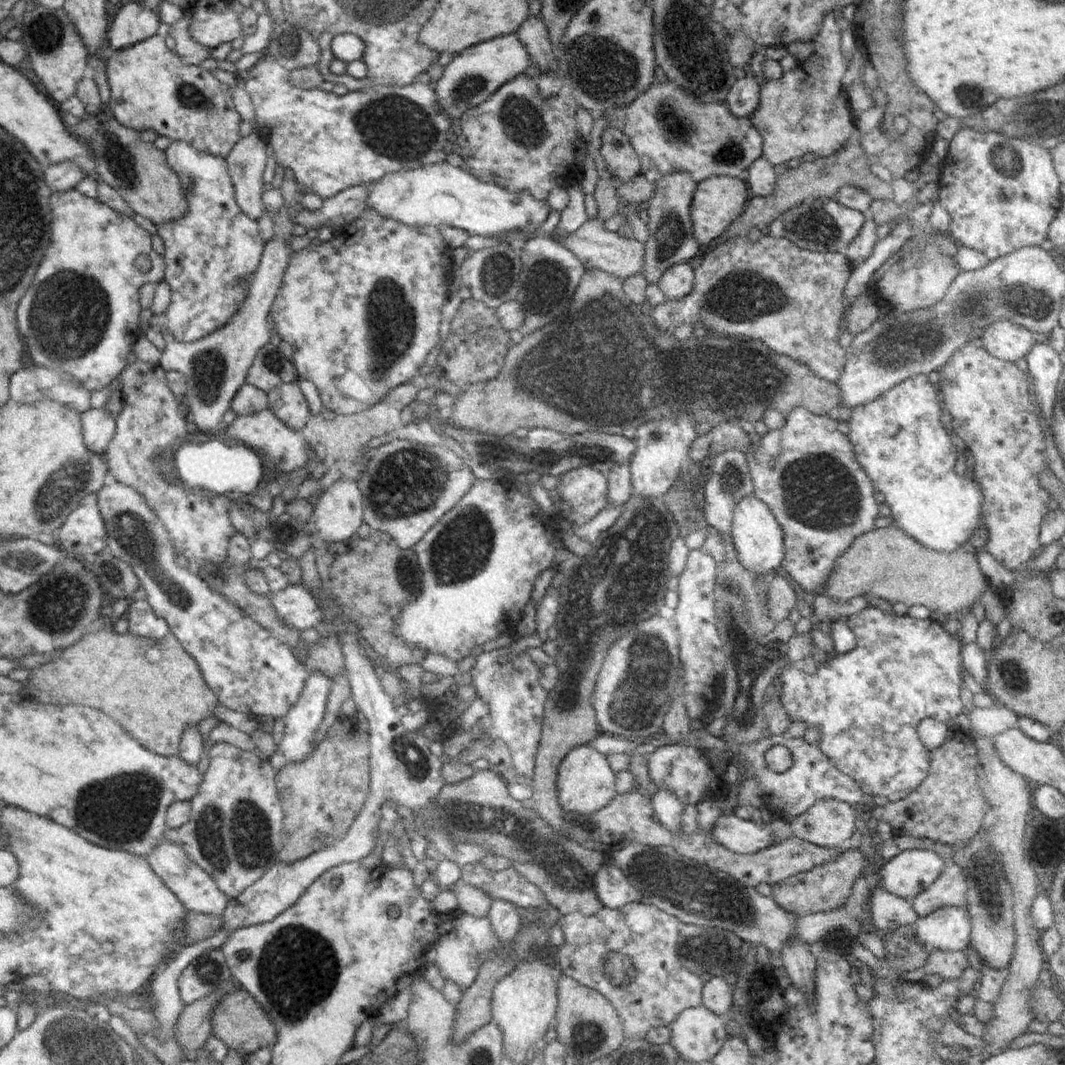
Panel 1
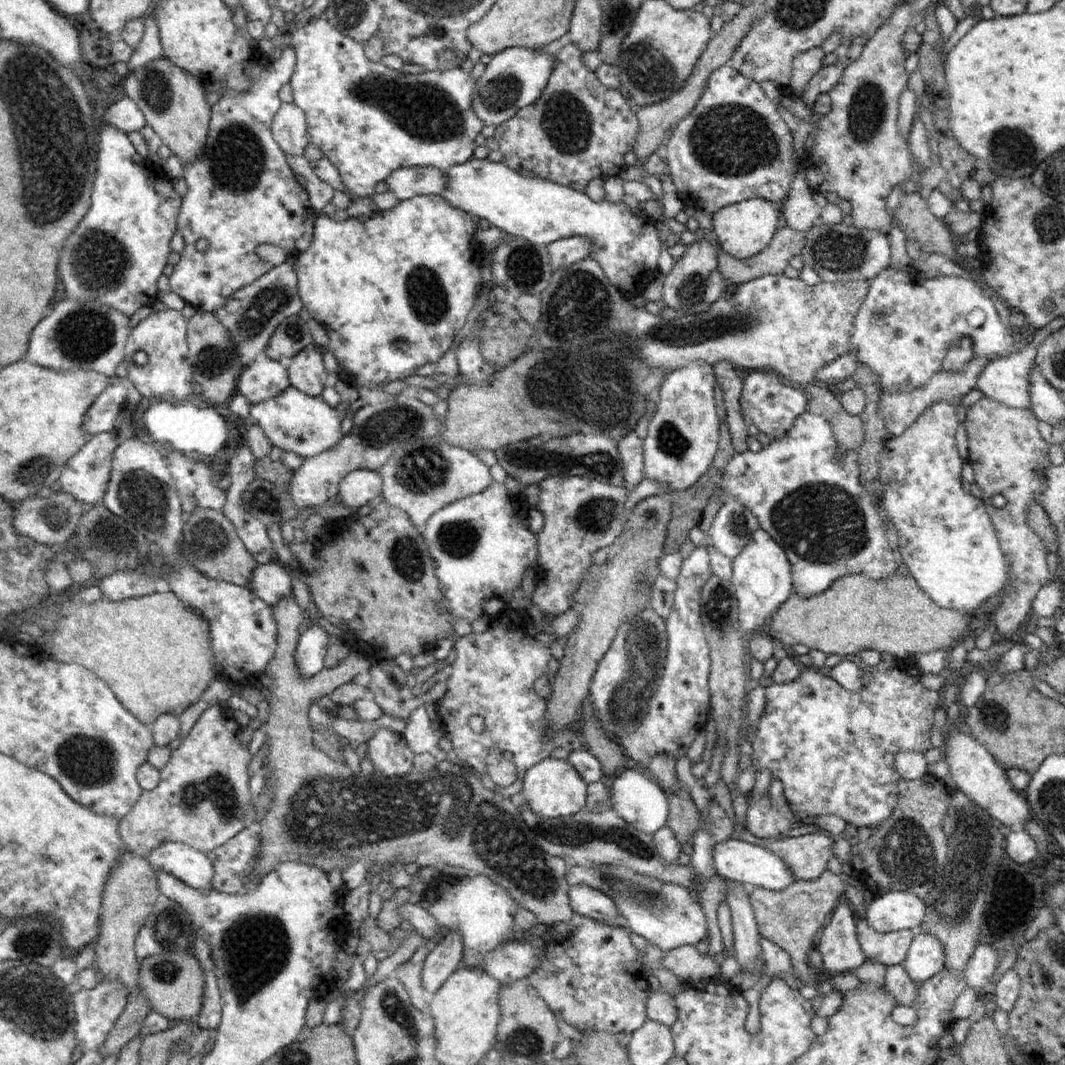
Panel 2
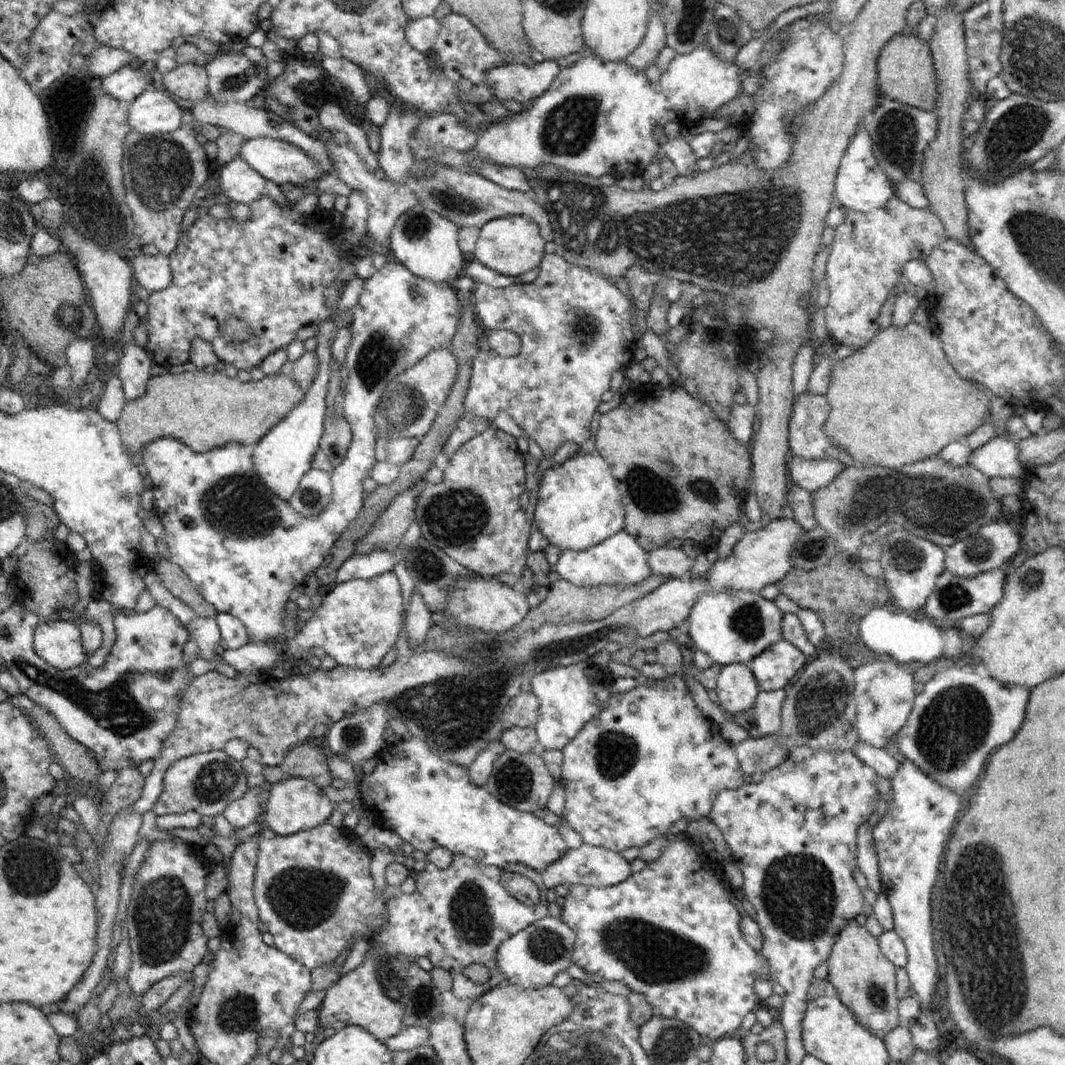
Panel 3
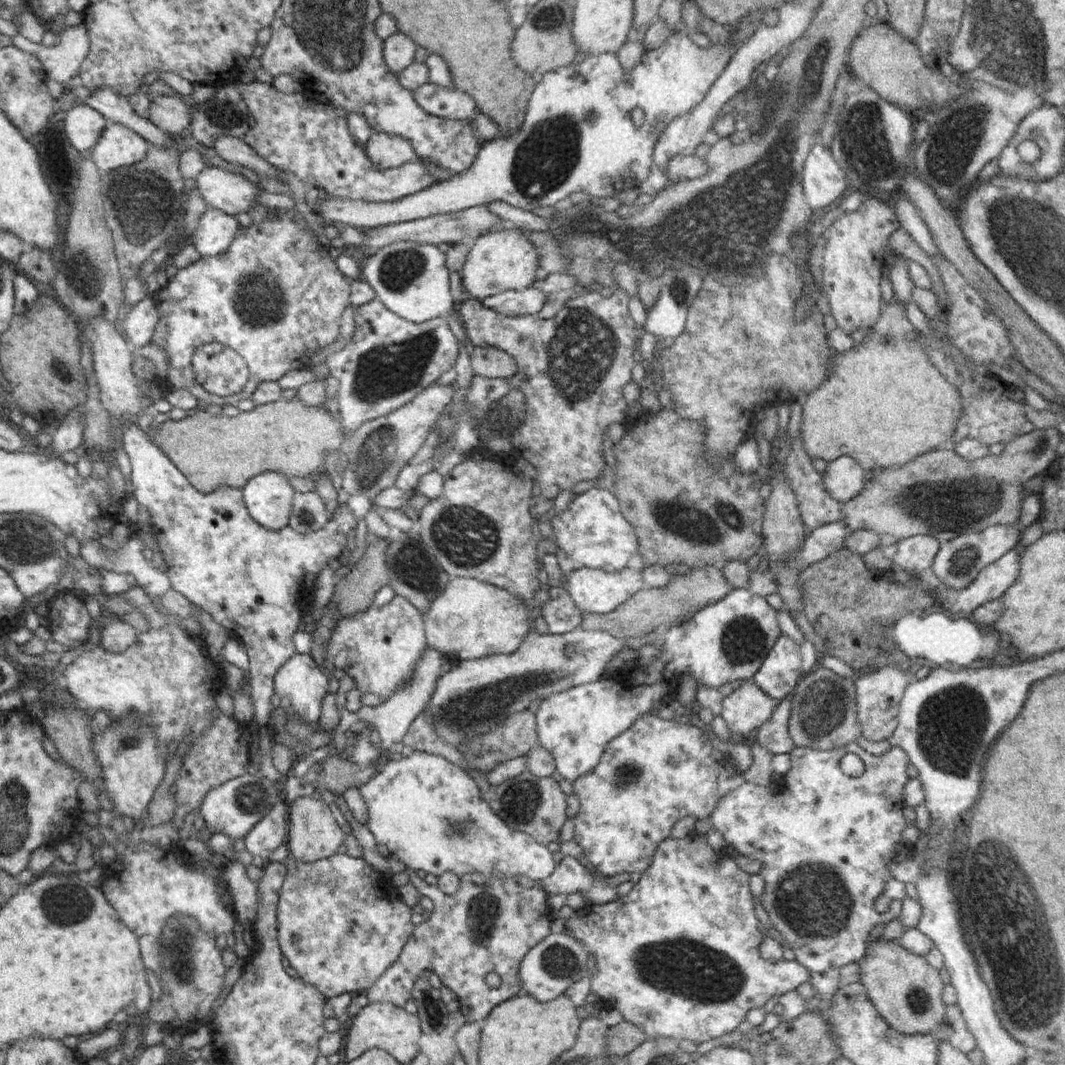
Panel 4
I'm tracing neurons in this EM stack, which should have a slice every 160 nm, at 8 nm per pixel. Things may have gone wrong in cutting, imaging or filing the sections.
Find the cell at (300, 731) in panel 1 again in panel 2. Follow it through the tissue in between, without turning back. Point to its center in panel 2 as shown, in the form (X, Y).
(309, 653)

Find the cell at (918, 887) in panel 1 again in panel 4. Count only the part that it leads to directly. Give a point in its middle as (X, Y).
(118, 147)

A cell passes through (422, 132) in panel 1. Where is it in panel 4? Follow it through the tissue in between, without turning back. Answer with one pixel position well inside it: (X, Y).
(673, 951)

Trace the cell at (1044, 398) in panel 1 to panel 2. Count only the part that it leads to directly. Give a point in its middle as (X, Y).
(1044, 402)

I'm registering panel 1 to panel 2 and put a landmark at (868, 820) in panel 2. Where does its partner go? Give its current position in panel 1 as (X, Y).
(897, 782)

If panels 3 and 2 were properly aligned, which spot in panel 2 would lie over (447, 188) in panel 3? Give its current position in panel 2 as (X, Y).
(620, 850)

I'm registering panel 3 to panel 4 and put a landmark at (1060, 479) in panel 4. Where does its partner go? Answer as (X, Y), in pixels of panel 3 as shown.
(1057, 482)

